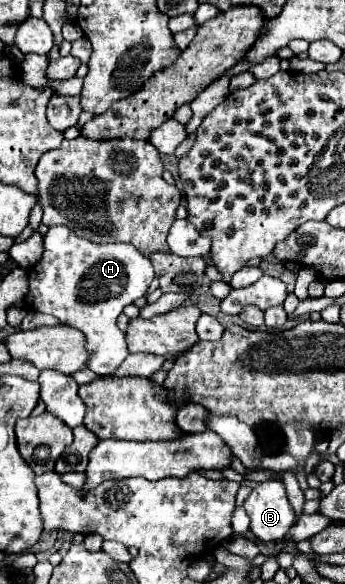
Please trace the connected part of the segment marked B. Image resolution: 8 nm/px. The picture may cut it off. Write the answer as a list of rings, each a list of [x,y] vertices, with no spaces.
[[[274,480],[256,484],[244,502],[244,510],[250,518],[252,534],[262,542],[282,540],[296,522],[284,484]]]

